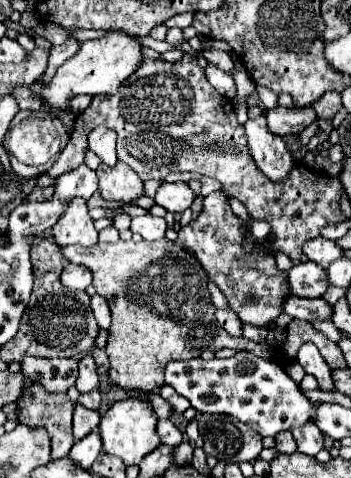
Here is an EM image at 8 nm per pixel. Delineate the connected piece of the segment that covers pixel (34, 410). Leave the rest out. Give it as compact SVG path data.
M26 386L22 390L22 396L18 398L20 410L18 410L18 418L22 424L26 426L44 426L50 432L52 438L52 458L62 458L70 452L72 444L74 444L74 436L72 436L72 410L74 410L74 402L68 400L66 394L48 394L44 392L40 386Z

